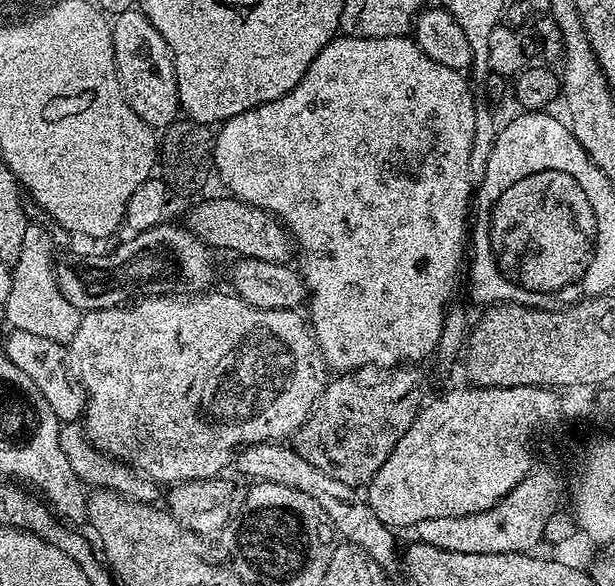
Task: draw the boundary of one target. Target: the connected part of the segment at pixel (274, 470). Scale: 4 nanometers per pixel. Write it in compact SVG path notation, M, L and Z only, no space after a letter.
M275 441L243 447L236 455L236 471L239 476L247 479L252 480L255 475L262 475L264 483L284 485L293 488L294 491L308 493L308 497L312 497L312 501L317 501L320 509L328 513L335 532L345 542L360 545L360 549L364 549L368 557L372 557L372 561L379 563L383 569L390 569L393 563L395 566L399 562L400 546L398 547L396 537L398 535L376 517L376 513L370 508L367 496L357 487L349 487L344 485L344 481L336 481L336 477L328 477L328 473L316 469L316 465L308 465L308 461L304 461L304 457L300 457L293 446Z

